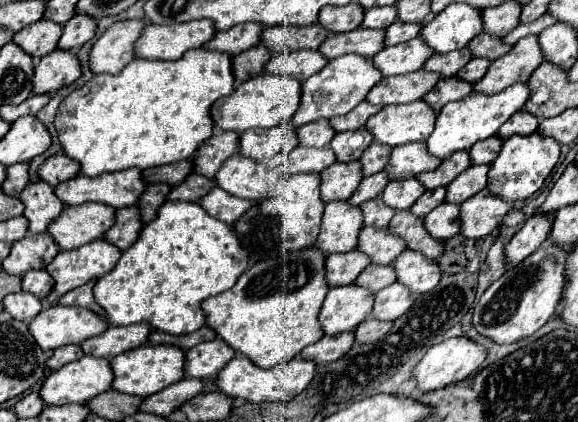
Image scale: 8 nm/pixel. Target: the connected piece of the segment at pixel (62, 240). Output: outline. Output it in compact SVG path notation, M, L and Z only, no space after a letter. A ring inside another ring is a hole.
M86 202L82 206L64 208L62 216L50 224L48 234L60 250L74 250L102 238L112 224L114 208L98 202Z

